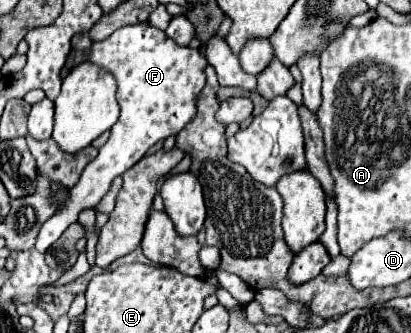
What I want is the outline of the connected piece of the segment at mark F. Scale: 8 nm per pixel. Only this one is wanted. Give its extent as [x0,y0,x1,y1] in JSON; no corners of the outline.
[35,23,207,249]

